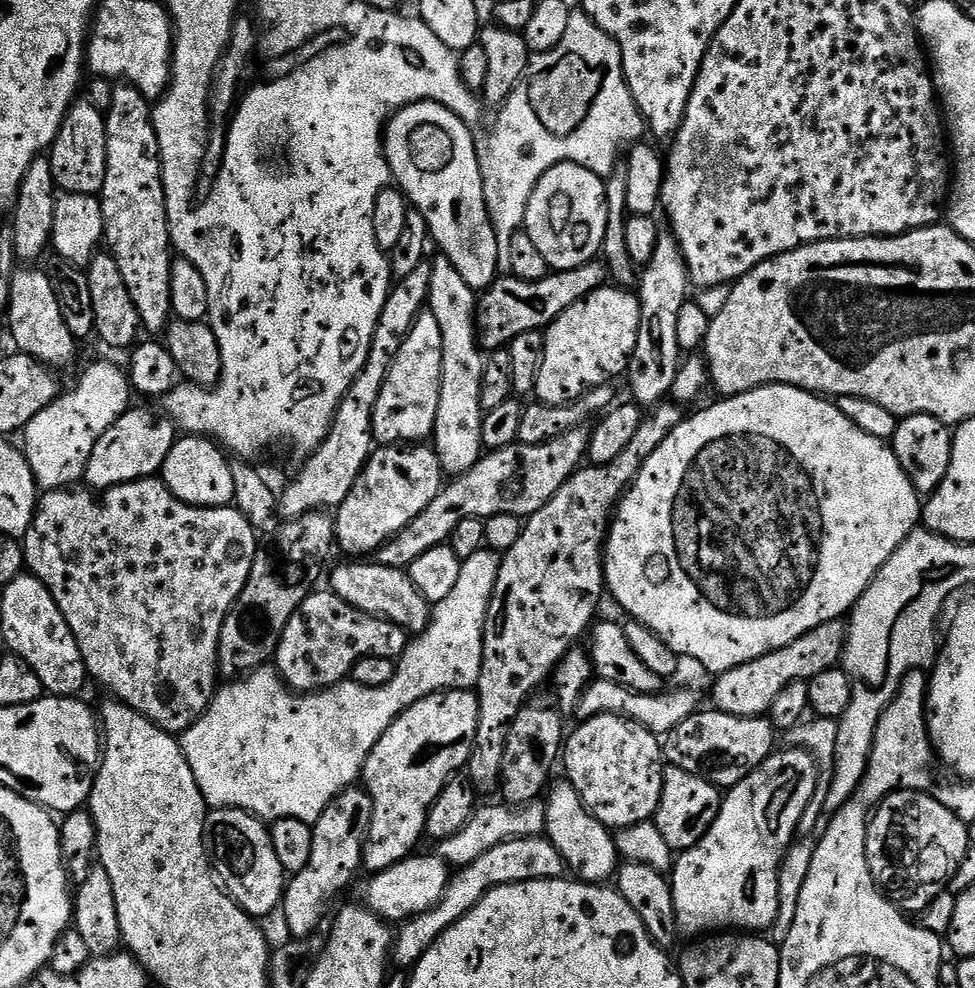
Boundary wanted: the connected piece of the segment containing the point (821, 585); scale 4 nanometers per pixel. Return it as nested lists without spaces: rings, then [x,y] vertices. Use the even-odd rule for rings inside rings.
[[[768,384],[764,388],[755,388],[749,392],[744,392],[740,396],[721,399],[719,402],[721,404],[712,404],[709,408],[694,413],[693,416],[691,413],[670,433],[666,438],[666,442],[662,442],[662,446],[658,446],[658,450],[654,450],[654,454],[650,454],[650,458],[646,458],[646,462],[636,476],[635,482],[630,485],[626,495],[620,499],[614,513],[614,519],[608,529],[604,546],[604,583],[607,595],[609,597],[613,596],[632,615],[629,617],[635,623],[645,624],[658,638],[662,638],[662,642],[666,642],[666,646],[670,646],[670,650],[674,650],[677,656],[681,658],[689,656],[690,659],[697,660],[706,671],[712,672],[711,674],[719,674],[730,670],[734,666],[742,666],[754,658],[762,658],[767,652],[773,652],[782,646],[790,646],[790,642],[802,638],[802,634],[806,634],[826,622],[847,617],[851,613],[852,607],[860,600],[861,594],[867,590],[872,579],[878,574],[880,567],[891,558],[894,550],[898,550],[900,543],[913,532],[913,529],[922,520],[921,493],[917,492],[910,482],[906,470],[902,470],[902,466],[892,452],[891,447],[885,441],[870,438],[870,434],[866,434],[866,430],[858,430],[858,426],[854,422],[850,422],[850,418],[846,418],[846,414],[842,414],[840,407],[833,403],[831,399],[821,398],[817,393],[804,392],[794,386]]]

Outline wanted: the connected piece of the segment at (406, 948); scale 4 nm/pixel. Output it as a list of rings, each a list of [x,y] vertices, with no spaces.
[[[543,835],[521,836],[519,839],[505,840],[492,850],[486,851],[477,861],[453,871],[448,877],[448,885],[440,901],[430,910],[410,917],[399,925],[400,933],[394,936],[394,943],[390,953],[391,959],[400,968],[411,970],[416,967],[422,954],[438,942],[438,938],[450,926],[457,924],[460,919],[490,890],[507,884],[521,884],[531,880],[558,880],[565,875],[566,865],[562,854]]]

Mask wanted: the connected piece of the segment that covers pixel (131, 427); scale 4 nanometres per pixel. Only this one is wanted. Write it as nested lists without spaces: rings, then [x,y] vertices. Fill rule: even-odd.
[[[129,407],[118,422],[98,438],[94,451],[90,453],[90,462],[86,462],[83,483],[93,490],[103,490],[155,477],[163,469],[177,439],[178,429],[167,416],[155,416],[148,408]]]

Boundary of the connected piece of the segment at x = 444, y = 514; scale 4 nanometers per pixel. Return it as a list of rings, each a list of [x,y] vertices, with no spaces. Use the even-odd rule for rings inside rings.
[[[581,426],[541,444],[507,444],[481,456],[477,464],[466,473],[449,479],[441,487],[440,493],[414,518],[401,532],[394,534],[374,554],[375,563],[391,568],[408,569],[426,550],[434,550],[434,546],[449,543],[455,527],[463,519],[478,519],[486,521],[498,514],[510,514],[527,518],[554,494],[560,487],[585,463],[588,455],[587,427]]]

